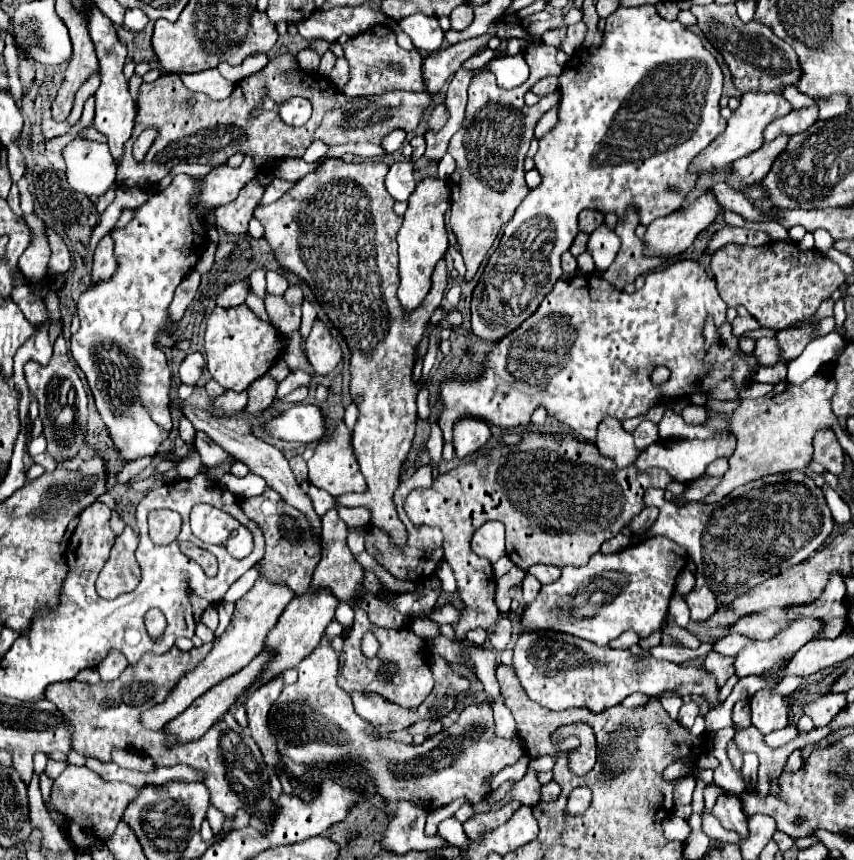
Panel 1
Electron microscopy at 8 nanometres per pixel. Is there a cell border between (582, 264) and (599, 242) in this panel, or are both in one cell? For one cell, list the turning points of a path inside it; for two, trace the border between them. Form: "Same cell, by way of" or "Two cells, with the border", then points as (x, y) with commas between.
Two cells, with the border (586, 252), (592, 255), (592, 259), (594, 259), (597, 271)

